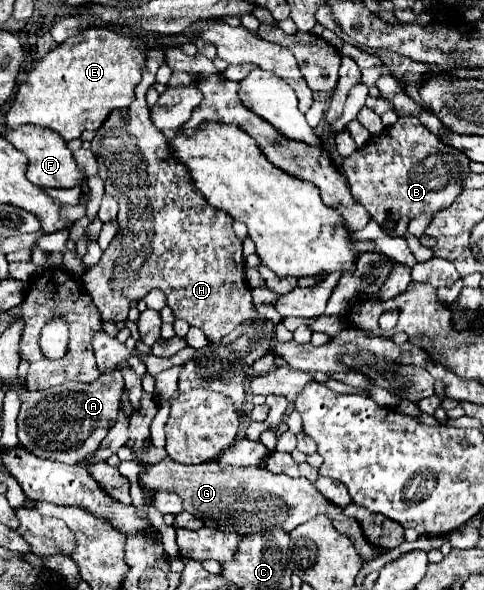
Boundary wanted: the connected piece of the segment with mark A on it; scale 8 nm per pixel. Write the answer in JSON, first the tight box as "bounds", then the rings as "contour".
{"bounds":[18,370,124,464],"contour":[[[120,370],[100,374],[94,382],[64,382],[56,388],[24,392],[18,414],[18,442],[38,458],[80,464],[94,456],[98,444],[116,424],[124,378]]]}

